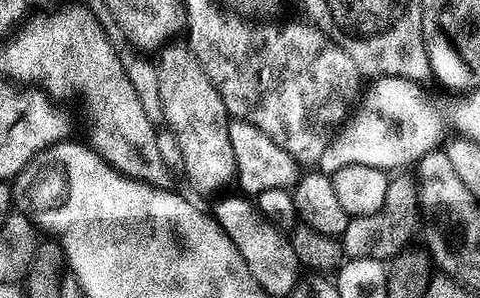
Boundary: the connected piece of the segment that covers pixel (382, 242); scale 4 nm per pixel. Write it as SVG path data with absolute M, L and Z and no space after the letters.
M398 173L391 178L388 187L388 197L384 205L376 213L368 217L353 217L348 229L340 236L342 253L346 259L380 259L389 261L394 256L407 250L410 243L420 231L420 216L418 214L418 198L415 186L409 174Z

